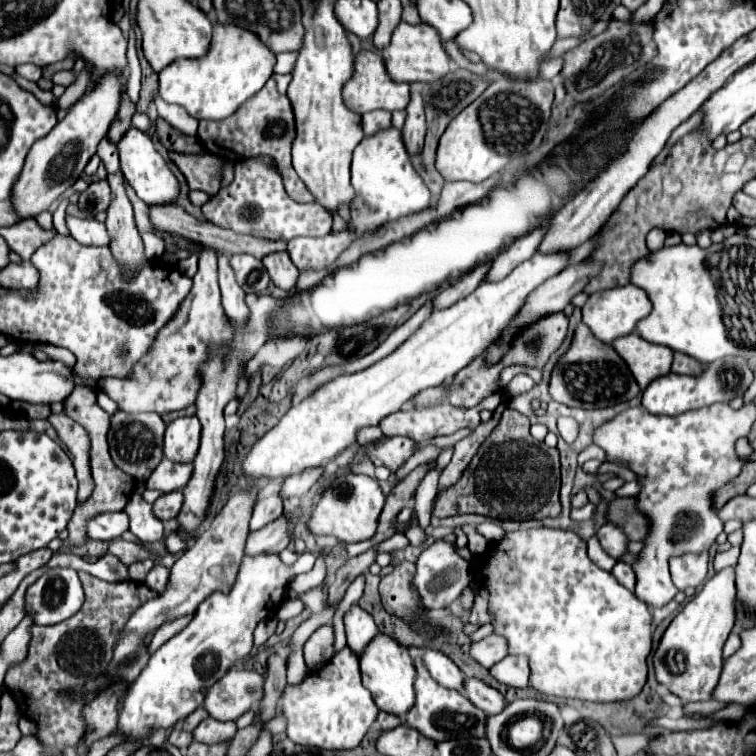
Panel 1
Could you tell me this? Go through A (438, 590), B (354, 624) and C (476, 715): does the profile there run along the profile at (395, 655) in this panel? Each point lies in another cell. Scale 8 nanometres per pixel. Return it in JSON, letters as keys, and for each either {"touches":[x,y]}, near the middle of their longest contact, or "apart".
{"A":"apart","B":{"touches":[369,643]},"C":{"touches":[414,687]}}

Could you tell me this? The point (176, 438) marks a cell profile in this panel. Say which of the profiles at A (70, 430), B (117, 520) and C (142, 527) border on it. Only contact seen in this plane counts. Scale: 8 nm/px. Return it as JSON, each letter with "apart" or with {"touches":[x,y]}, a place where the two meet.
{"A":"apart","B":"apart","C":"apart"}

